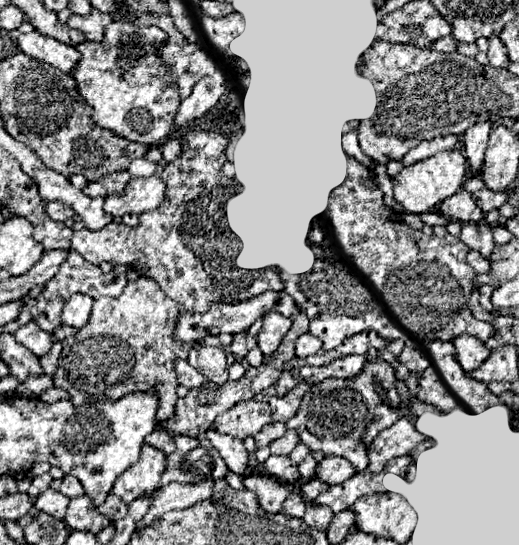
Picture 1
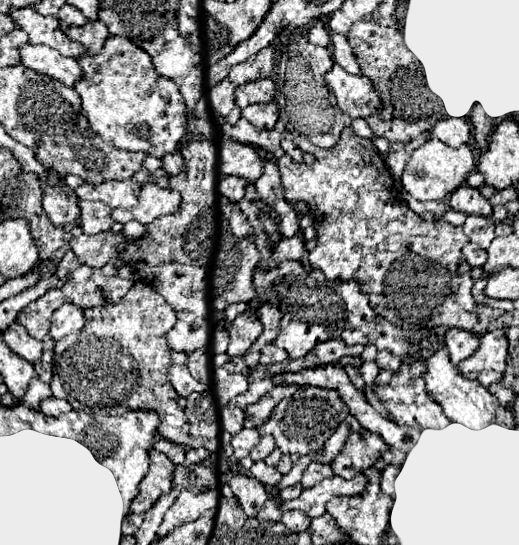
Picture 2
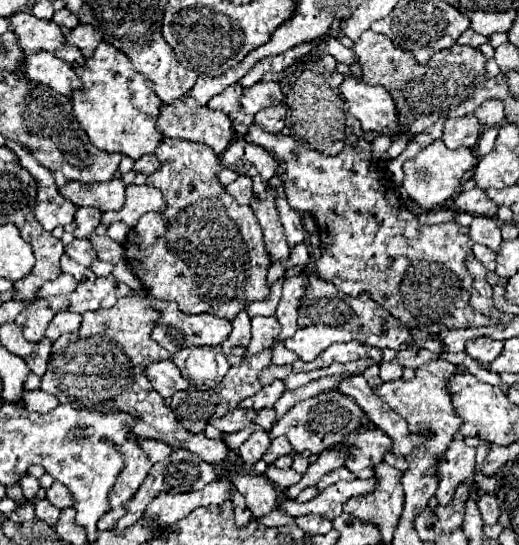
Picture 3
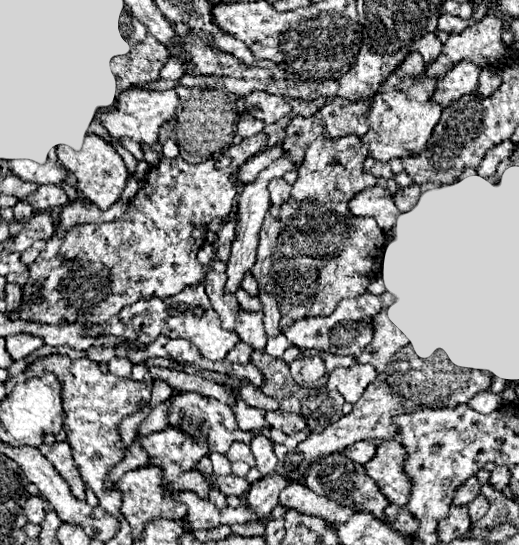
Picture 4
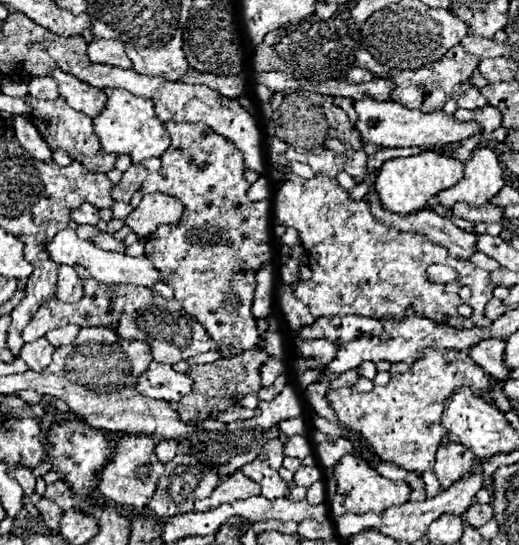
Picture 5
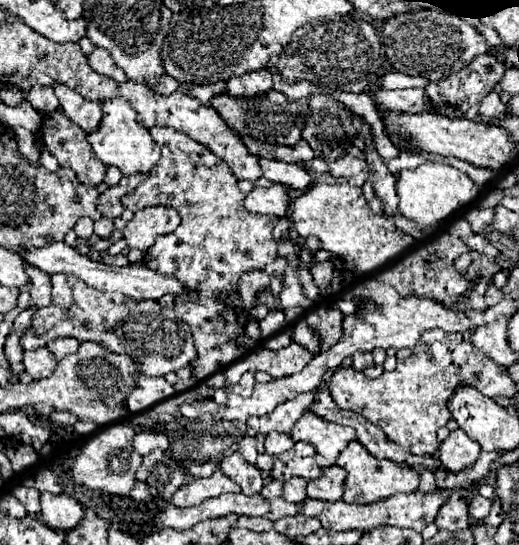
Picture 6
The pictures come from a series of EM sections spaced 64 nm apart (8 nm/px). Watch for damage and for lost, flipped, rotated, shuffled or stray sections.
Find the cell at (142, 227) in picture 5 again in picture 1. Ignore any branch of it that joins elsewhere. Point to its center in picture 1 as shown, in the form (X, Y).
(144, 194)

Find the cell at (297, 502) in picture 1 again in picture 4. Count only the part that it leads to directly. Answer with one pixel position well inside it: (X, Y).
(256, 531)

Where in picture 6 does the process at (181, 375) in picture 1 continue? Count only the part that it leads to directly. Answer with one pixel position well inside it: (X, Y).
(149, 394)

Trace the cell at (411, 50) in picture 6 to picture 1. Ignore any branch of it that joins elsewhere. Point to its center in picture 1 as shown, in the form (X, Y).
(418, 23)

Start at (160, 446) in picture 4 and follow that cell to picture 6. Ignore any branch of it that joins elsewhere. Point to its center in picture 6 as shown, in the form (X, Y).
(330, 440)

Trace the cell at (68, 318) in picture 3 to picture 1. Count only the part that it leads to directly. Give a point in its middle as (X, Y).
(77, 313)

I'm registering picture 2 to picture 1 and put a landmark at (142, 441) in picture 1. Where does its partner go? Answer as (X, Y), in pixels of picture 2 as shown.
(153, 451)

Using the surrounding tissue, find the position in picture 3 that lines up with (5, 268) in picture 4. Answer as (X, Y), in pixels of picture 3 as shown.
(512, 274)

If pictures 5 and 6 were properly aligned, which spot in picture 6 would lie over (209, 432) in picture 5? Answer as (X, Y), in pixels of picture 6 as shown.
(186, 426)

